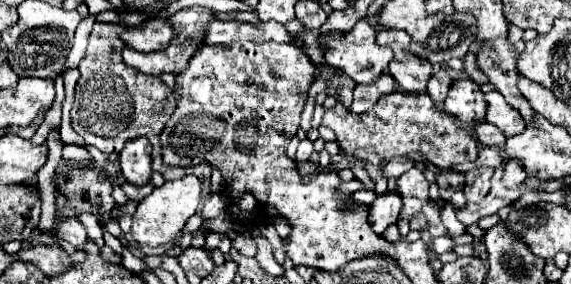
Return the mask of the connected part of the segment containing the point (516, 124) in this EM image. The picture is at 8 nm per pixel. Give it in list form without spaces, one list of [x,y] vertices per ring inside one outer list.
[[[497,90],[487,92],[485,98],[489,100],[487,108],[489,124],[495,124],[505,136],[515,136],[525,130],[525,120],[521,118],[521,114],[513,106],[509,106]]]

